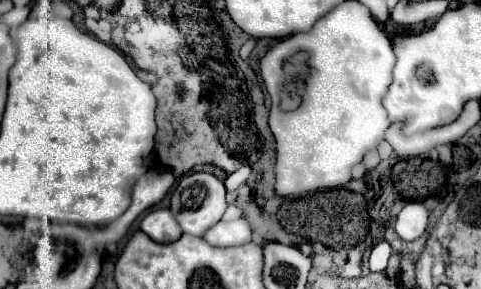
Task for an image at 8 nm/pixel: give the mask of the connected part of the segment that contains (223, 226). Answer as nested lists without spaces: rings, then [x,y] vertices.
[[[244,219],[236,221],[218,221],[204,233],[204,241],[214,247],[230,247],[230,245],[244,245],[252,239],[250,225]]]

